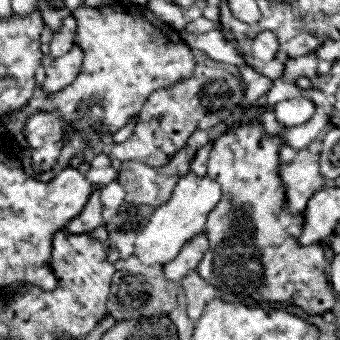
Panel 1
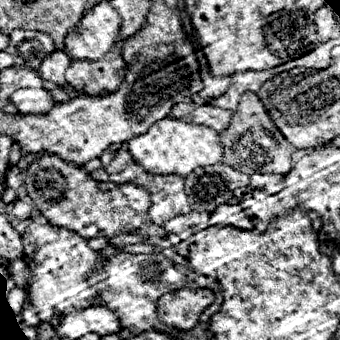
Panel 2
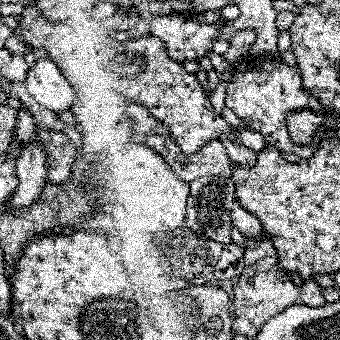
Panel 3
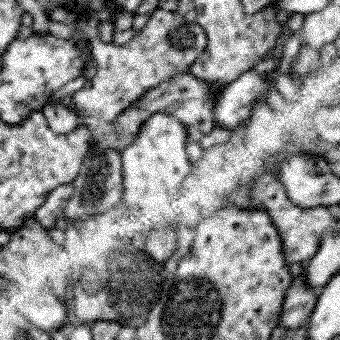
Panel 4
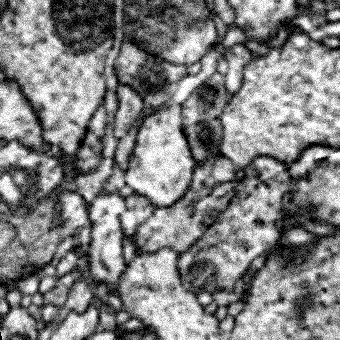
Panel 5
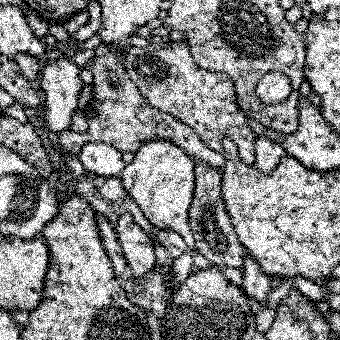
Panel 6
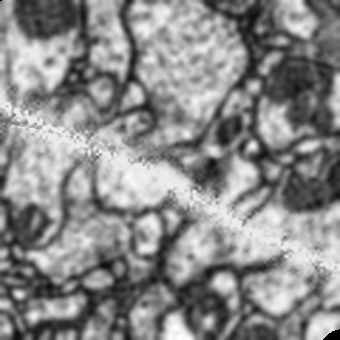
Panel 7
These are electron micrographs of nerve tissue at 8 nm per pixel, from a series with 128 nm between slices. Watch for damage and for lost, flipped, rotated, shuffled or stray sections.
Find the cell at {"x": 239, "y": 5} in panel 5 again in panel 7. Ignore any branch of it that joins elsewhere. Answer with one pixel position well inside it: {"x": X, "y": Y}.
{"x": 288, "y": 11}

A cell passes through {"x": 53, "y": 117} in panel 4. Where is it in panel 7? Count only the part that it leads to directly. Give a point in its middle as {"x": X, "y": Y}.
{"x": 135, "y": 97}

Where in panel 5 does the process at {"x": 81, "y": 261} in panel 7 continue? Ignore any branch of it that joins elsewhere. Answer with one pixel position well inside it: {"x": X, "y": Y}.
{"x": 176, "y": 222}

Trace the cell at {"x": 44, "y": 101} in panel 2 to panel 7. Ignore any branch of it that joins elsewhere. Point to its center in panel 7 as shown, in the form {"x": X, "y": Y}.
{"x": 148, "y": 229}

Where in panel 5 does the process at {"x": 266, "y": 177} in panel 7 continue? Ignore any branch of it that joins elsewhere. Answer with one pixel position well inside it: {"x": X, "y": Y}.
{"x": 155, "y": 80}

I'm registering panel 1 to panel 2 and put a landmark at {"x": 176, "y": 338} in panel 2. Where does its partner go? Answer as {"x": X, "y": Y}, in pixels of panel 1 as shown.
{"x": 14, "y": 112}

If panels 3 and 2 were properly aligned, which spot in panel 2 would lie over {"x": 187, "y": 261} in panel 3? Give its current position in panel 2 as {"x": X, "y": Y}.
{"x": 247, "y": 145}

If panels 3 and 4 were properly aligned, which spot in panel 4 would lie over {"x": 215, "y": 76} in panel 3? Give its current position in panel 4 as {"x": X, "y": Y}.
{"x": 101, "y": 49}

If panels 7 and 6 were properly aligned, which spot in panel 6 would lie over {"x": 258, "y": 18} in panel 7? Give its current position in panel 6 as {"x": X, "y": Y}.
{"x": 307, "y": 294}

